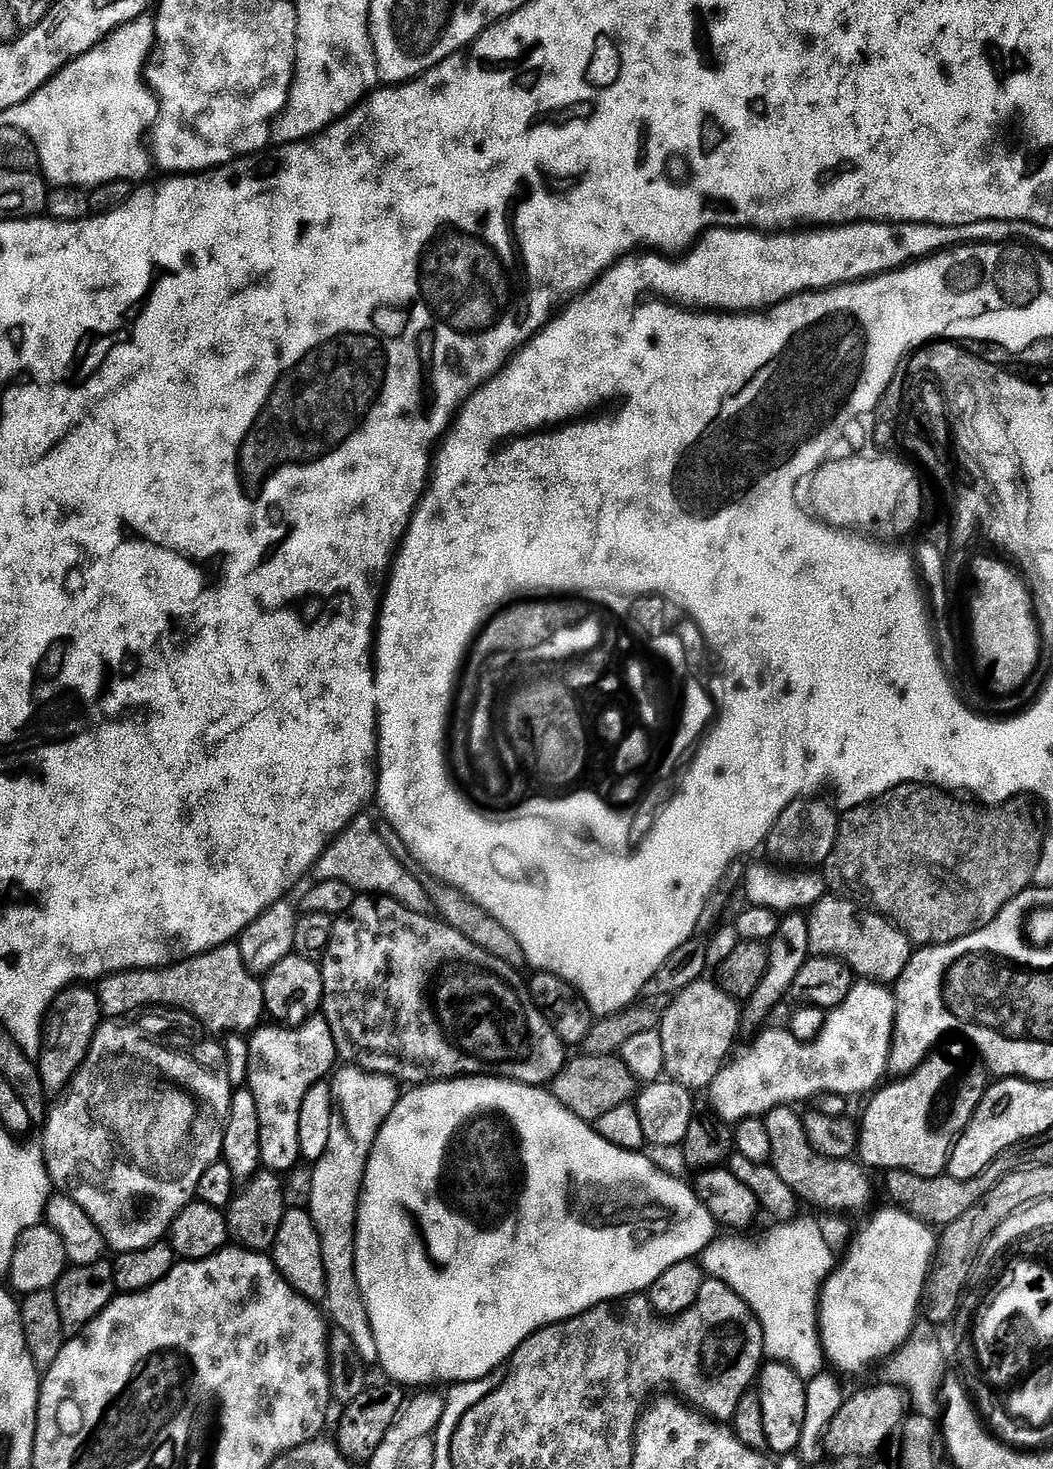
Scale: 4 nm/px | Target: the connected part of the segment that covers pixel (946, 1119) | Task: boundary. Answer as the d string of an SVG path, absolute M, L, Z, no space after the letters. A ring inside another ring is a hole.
M933 1054L909 1076L892 1082L896 1084L885 1083L871 1097L873 1100L864 1112L864 1124L862 1120L859 1125L859 1159L869 1169L901 1168L919 1176L941 1175L947 1169L948 1156L960 1135L956 1128L963 1132L984 1096L980 1084L976 1084L976 1072L972 1072L968 1080L962 1079L963 1072L961 1065Z

